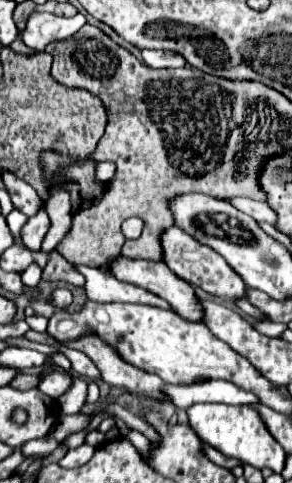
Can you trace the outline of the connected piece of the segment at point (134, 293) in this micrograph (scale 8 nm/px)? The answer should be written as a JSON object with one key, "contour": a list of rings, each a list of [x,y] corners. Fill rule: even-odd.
{"contour":[[[75,266],[85,278],[85,294],[89,300],[95,302],[135,302],[135,304],[151,304],[151,306],[159,306],[159,308],[169,308],[169,304],[165,300],[161,300],[159,296],[117,280],[111,274],[105,274],[99,268],[89,268],[89,266]]]}

